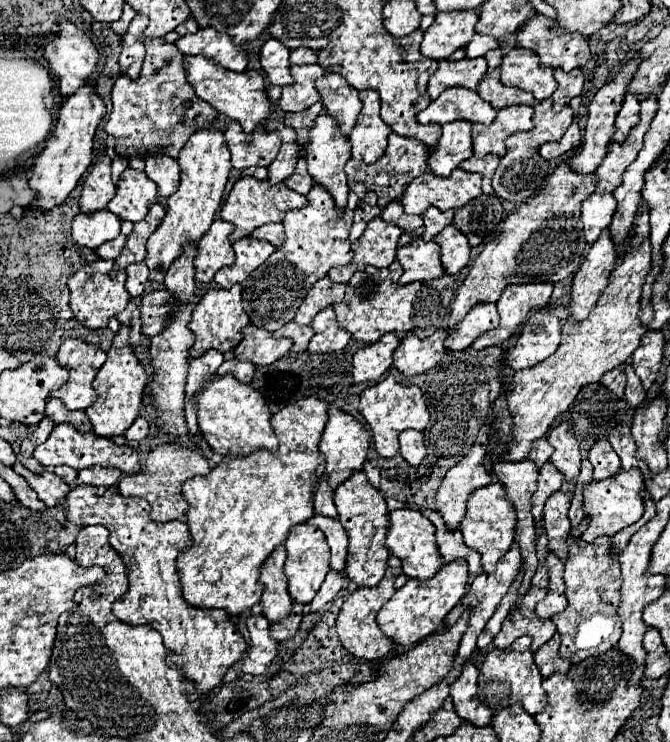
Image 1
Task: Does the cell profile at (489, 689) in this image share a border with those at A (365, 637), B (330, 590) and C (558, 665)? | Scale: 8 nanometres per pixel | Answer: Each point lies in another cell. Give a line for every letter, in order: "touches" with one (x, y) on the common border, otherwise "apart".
A: apart
B: apart
C: touches (537, 666)

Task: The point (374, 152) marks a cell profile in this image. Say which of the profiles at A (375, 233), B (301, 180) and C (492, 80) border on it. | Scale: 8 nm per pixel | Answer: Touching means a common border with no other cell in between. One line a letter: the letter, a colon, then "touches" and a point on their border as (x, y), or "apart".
A: apart
B: apart
C: apart

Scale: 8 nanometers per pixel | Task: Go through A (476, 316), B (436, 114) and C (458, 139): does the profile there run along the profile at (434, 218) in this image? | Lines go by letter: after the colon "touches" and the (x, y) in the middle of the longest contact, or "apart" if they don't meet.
A: apart
B: apart
C: apart

